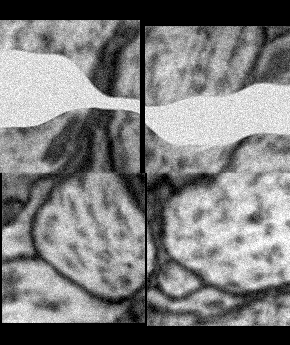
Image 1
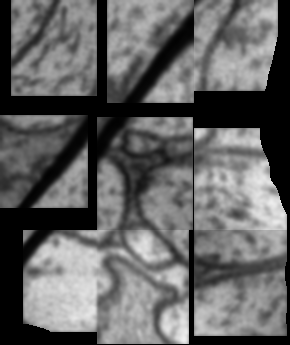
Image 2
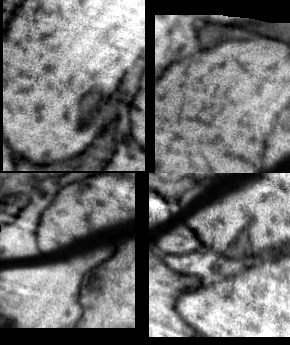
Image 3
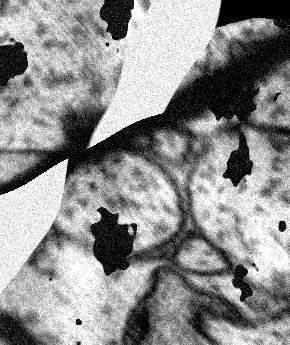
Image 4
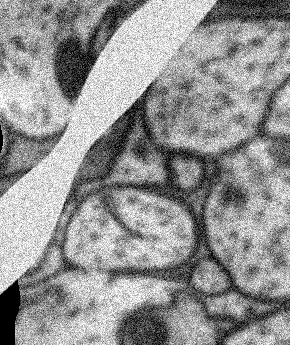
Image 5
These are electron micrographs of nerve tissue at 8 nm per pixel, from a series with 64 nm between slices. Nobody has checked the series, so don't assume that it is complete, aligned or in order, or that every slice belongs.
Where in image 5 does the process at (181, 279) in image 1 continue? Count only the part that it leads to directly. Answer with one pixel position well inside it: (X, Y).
(209, 276)

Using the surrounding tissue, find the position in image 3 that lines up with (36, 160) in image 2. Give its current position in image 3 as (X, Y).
(32, 181)

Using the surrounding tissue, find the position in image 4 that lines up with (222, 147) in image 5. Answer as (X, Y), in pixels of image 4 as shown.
(211, 127)

